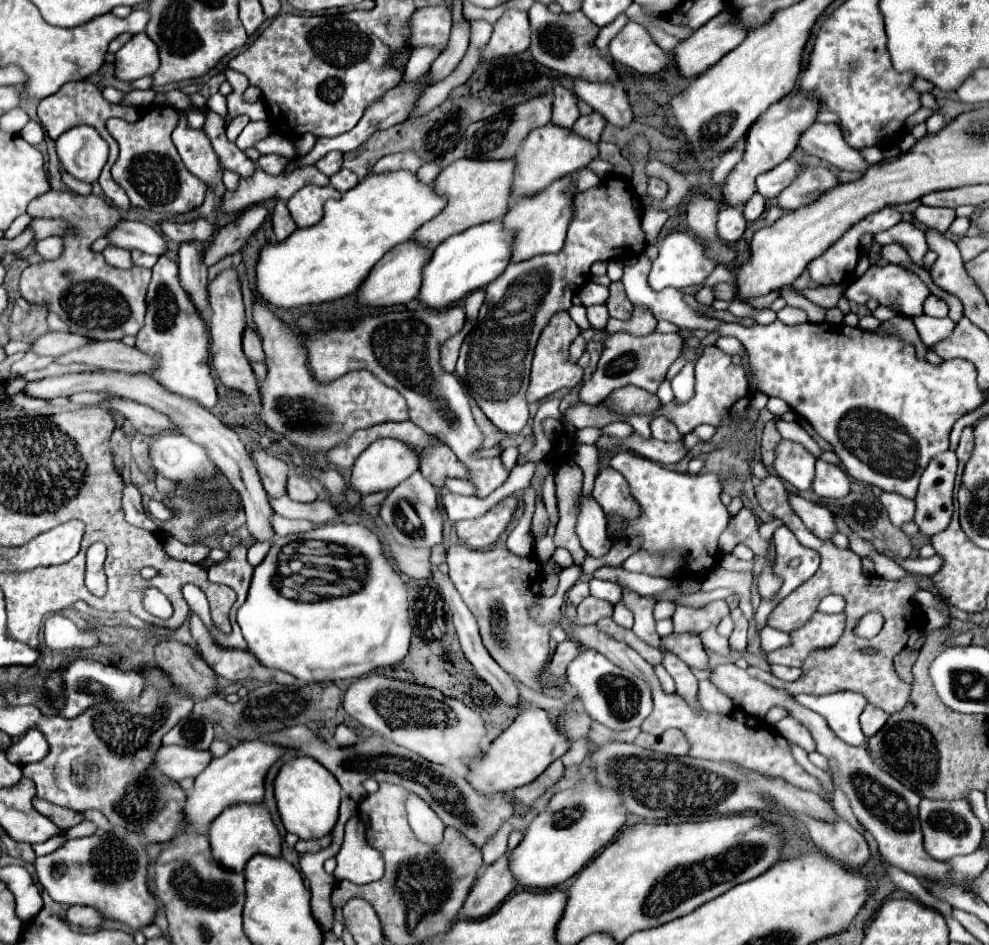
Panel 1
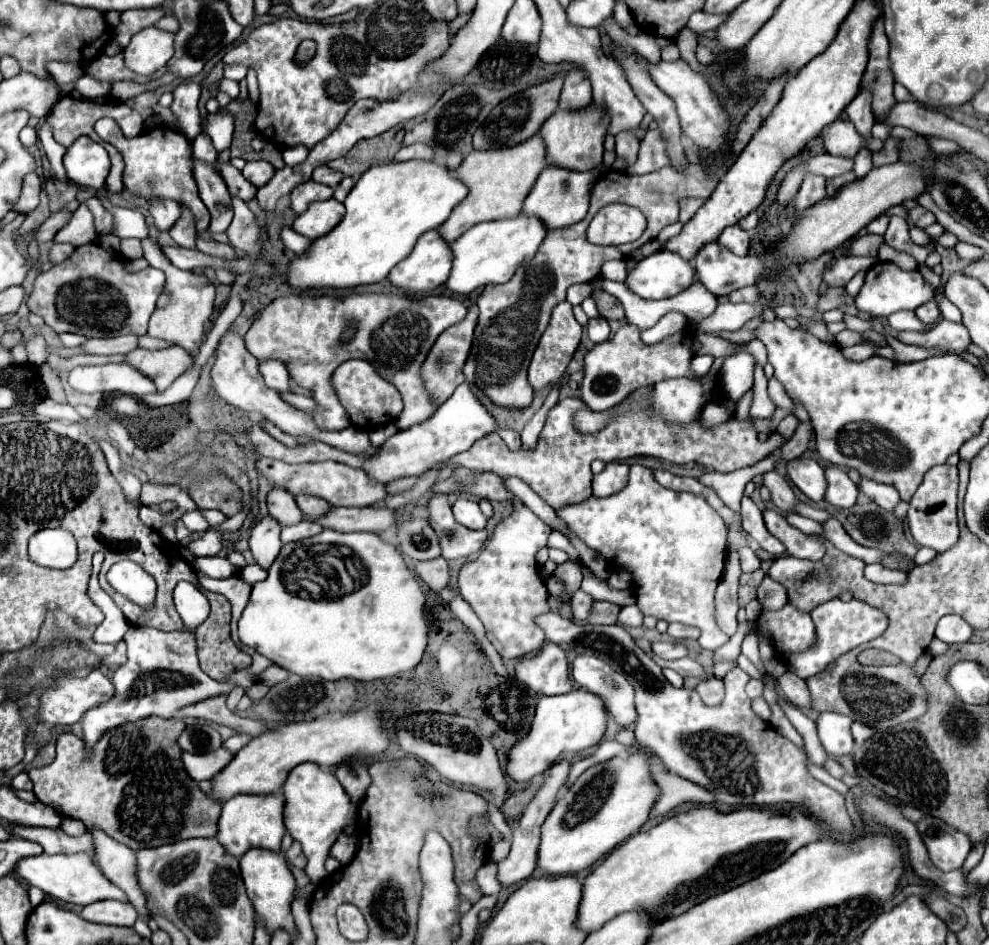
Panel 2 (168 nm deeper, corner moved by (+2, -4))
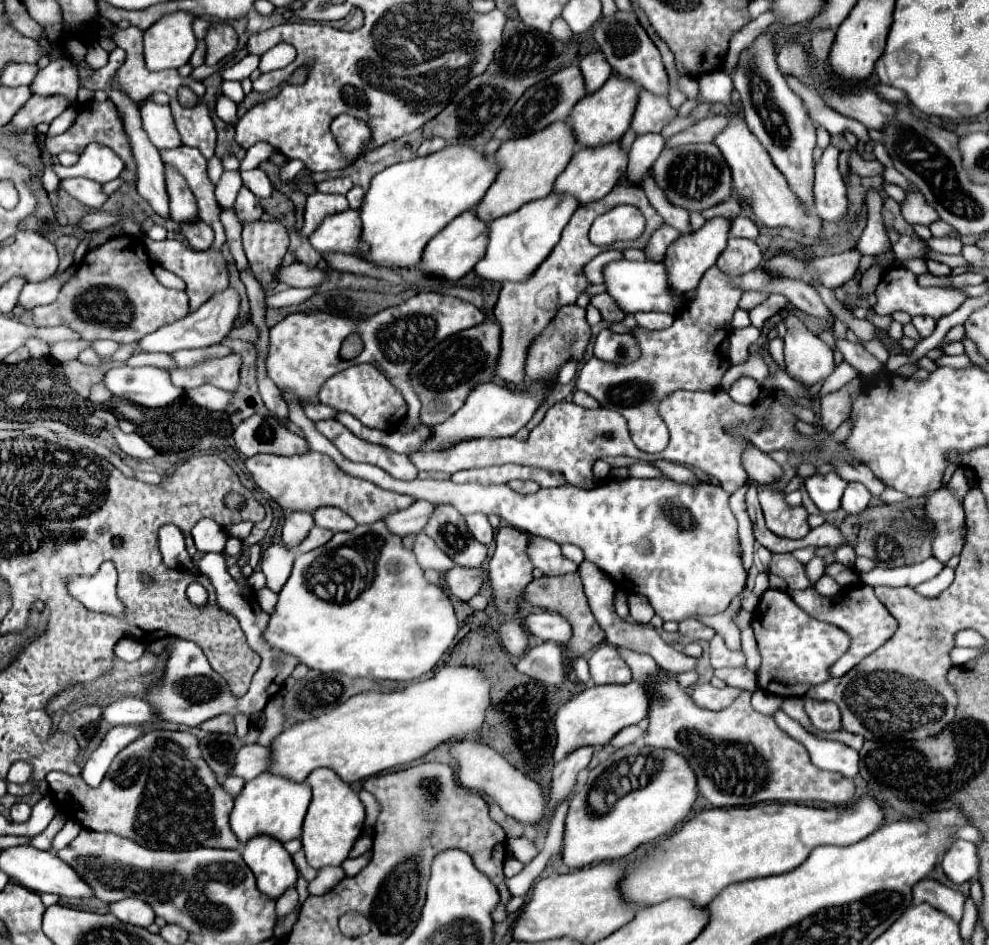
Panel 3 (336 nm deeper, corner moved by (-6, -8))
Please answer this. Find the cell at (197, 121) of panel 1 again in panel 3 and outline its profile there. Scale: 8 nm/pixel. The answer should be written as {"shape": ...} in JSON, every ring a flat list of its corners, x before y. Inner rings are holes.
{"shape":[[213,155,211,161,207,161,207,173,209,173,209,179,213,183,217,183,219,177,223,175,223,165,221,165,221,159,217,155]]}

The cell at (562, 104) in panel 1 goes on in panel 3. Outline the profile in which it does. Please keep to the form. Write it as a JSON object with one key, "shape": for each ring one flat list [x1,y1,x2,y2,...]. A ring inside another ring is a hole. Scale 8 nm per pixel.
{"shape":[[601,51,589,53,585,59,581,59,581,73,585,79,585,91,595,93,609,77,611,77,611,67]]}

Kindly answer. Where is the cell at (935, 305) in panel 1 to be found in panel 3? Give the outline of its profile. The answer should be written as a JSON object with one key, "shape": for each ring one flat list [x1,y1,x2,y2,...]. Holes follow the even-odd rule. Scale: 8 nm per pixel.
{"shape":[[913,317,913,325,915,325,915,329,921,333,921,337,929,337,933,331,935,331,935,327,937,327,937,319,931,319,931,317]]}

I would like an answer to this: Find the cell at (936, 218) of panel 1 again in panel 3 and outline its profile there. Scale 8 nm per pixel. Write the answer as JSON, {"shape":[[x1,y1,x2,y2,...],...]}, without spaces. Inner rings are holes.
{"shape":[[917,189,907,193,907,201,901,205,901,213,911,225,931,225,939,219,939,215,935,215,935,209,923,199,921,191]]}

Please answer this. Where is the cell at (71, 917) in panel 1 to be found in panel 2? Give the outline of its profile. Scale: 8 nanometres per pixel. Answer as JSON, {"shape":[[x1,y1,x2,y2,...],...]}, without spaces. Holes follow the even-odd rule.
{"shape":[[95,901,91,905,87,905,81,911,83,919,91,921,91,923,103,923,103,925,119,925,119,927,133,927,135,919,137,919,137,911,131,903,123,903,123,901]]}

